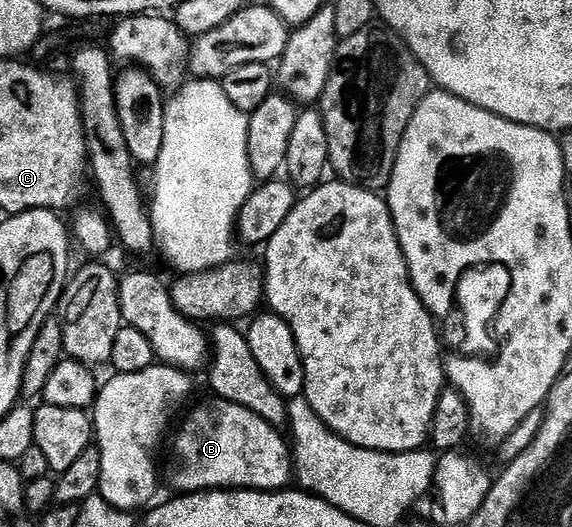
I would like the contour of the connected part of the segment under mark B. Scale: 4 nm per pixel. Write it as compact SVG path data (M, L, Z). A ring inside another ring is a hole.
M211 400L204 402L184 422L176 438L176 454L180 457L180 470L188 481L187 489L197 490L282 490L293 475L290 446L281 431L269 425L254 412L233 402Z

